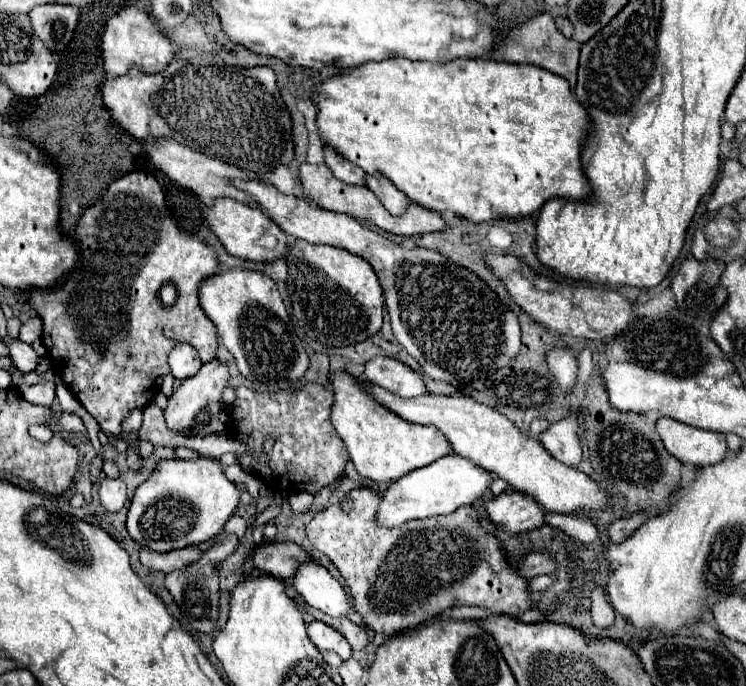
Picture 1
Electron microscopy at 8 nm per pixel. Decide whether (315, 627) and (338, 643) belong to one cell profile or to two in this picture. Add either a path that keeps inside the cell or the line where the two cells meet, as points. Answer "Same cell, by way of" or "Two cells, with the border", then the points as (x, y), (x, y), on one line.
Same cell, by way of (325, 642)

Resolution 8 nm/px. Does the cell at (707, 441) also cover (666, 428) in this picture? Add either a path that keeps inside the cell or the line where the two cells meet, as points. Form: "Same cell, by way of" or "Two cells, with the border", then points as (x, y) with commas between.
Same cell, by way of (697, 438)

